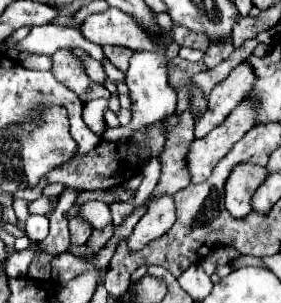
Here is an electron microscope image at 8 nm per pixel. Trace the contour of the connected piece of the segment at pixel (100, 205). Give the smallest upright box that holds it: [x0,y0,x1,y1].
[79,201,111,229]

